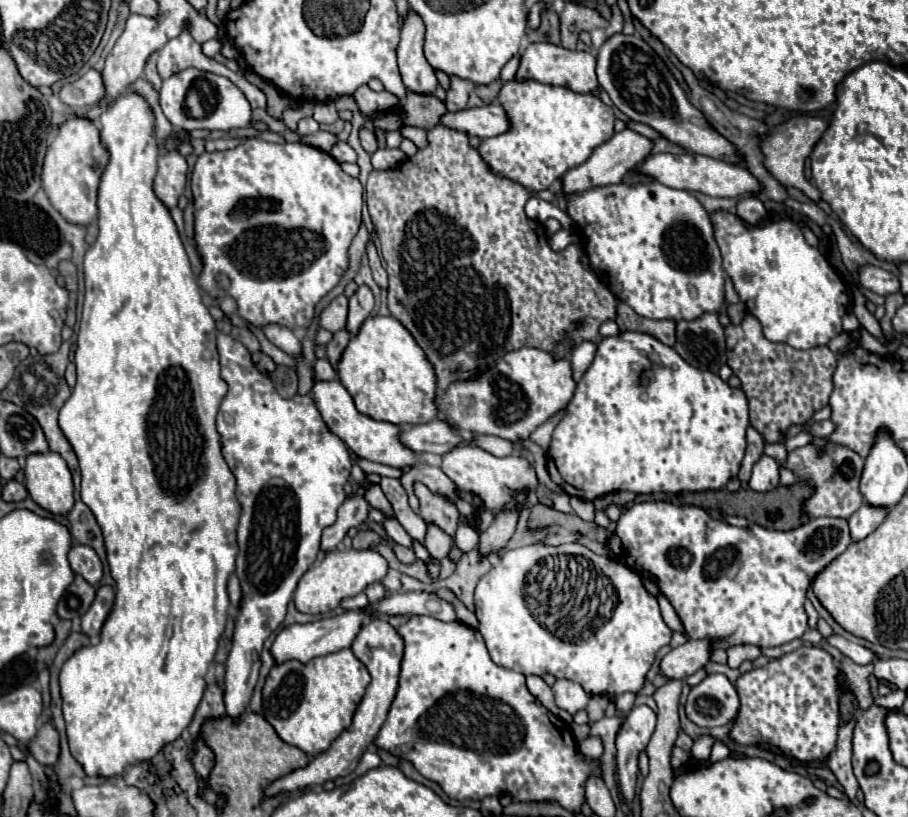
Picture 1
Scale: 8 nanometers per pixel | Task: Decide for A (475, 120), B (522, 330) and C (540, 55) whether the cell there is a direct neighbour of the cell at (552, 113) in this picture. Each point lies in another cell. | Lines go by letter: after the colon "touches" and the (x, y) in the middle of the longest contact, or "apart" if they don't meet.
A: touches (508, 120)
B: touches (501, 175)
C: touches (556, 84)

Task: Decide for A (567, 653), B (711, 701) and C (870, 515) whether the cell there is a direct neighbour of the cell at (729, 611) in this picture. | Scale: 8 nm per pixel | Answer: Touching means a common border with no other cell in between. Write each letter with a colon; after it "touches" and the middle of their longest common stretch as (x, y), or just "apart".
A: touches (626, 566)
B: apart
C: touches (848, 531)

